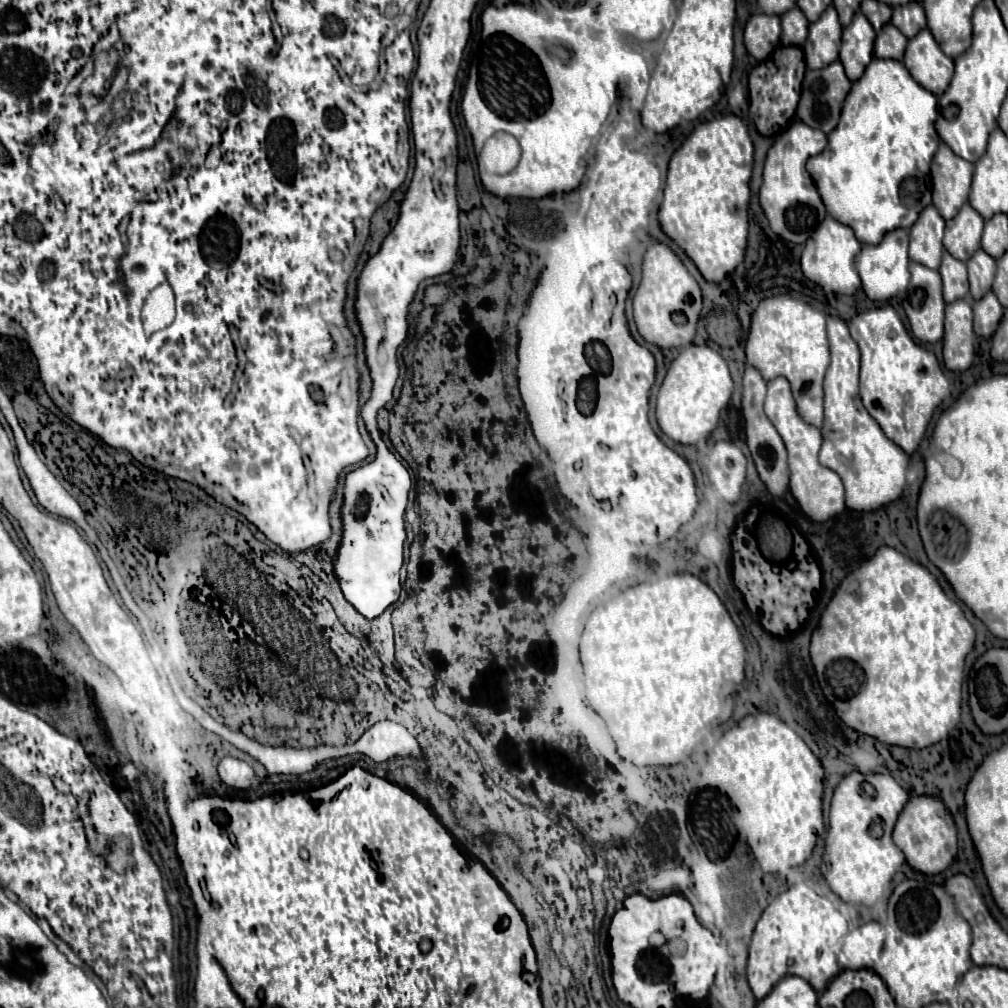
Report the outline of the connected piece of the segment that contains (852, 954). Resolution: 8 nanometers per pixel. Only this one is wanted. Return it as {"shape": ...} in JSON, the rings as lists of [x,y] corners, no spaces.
{"shape":[[[868,922],[848,932],[842,942],[842,952],[848,960],[848,968],[870,968],[880,958],[884,940],[884,928],[878,922]]]}

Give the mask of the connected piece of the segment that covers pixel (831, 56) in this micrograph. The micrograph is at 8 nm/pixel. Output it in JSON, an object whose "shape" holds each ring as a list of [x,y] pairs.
{"shape":[[[828,6],[822,12],[822,16],[814,24],[810,24],[808,40],[802,46],[806,66],[814,70],[814,68],[824,68],[826,64],[838,60],[840,34],[842,26],[838,22],[838,14],[834,12],[834,6]]]}

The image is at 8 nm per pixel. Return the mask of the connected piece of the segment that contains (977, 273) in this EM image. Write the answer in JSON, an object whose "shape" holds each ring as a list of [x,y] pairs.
{"shape":[[[982,248],[978,252],[974,252],[974,256],[966,262],[968,266],[968,278],[970,278],[970,294],[974,300],[982,298],[994,280],[994,268],[996,268],[996,260],[992,256],[988,256]]]}

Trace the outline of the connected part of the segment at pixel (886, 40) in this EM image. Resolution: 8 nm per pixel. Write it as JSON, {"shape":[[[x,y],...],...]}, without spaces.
{"shape":[[[884,24],[874,42],[874,56],[902,60],[906,44],[908,44],[908,38],[902,32],[898,32],[898,28],[894,28],[892,24]]]}

